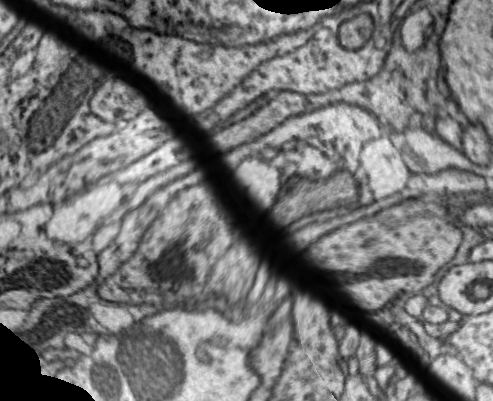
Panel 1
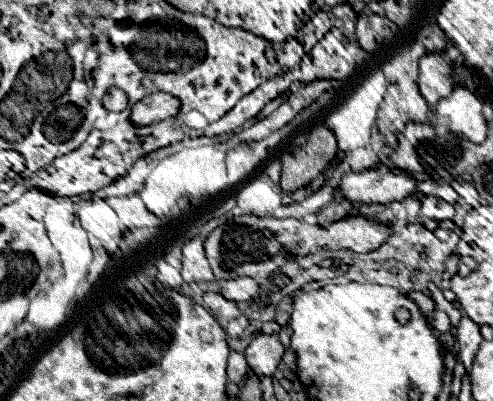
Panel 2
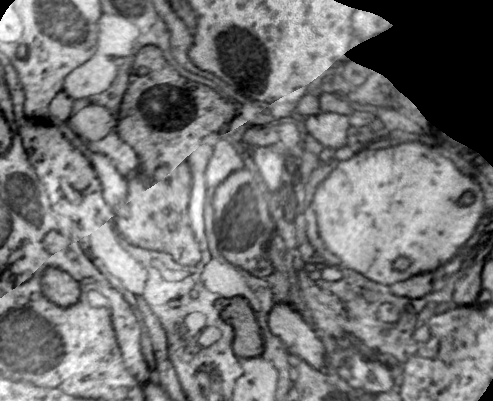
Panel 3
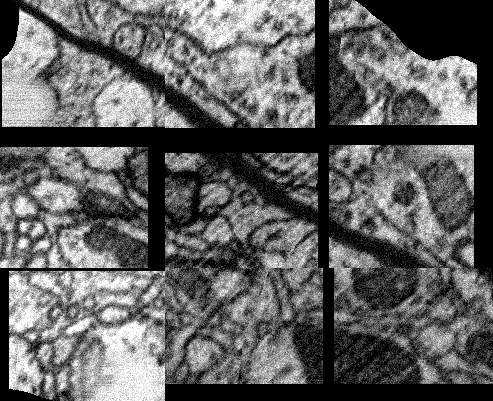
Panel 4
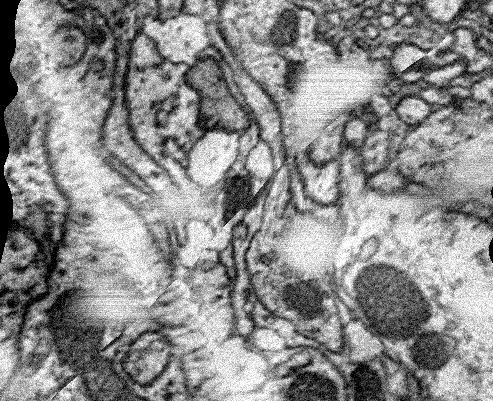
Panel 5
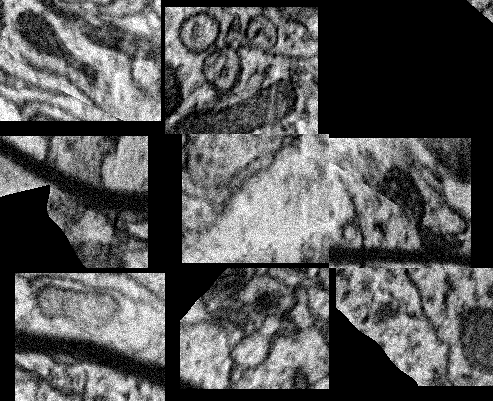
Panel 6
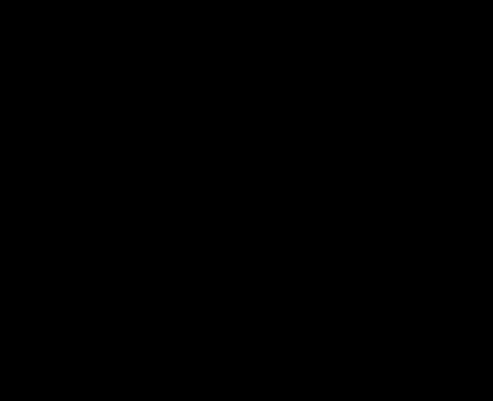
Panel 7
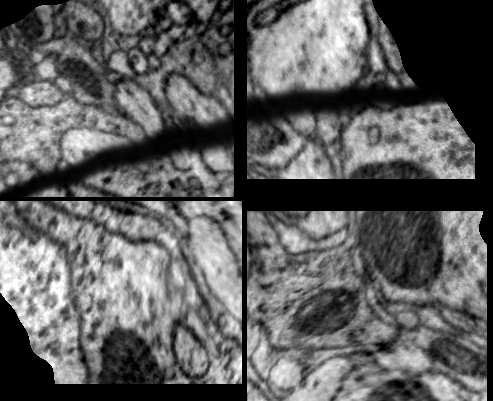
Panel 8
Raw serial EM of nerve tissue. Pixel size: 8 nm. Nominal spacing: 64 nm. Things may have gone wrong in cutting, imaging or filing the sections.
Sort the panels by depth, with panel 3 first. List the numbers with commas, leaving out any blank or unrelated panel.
3, 2, 8, 4, 6, 5, 1

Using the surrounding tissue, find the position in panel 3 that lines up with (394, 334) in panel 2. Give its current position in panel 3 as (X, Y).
(411, 238)

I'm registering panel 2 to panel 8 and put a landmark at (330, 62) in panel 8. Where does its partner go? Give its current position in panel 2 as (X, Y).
(332, 354)

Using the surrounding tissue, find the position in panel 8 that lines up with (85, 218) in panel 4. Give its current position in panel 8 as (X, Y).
(160, 109)

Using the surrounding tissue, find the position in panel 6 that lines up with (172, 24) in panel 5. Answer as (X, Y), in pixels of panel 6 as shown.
(127, 146)

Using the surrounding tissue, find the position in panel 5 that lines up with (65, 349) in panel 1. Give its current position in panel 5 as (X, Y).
(410, 395)

